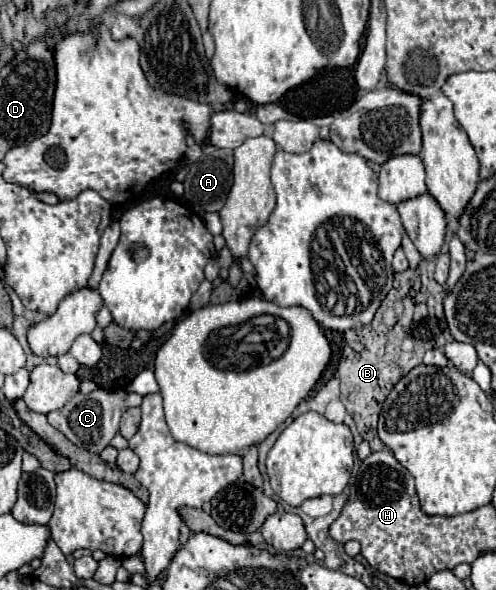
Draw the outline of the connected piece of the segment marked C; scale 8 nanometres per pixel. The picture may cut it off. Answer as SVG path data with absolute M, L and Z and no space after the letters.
M99 388L91 394L75 394L75 398L63 410L49 412L47 420L53 428L63 432L75 446L79 446L91 454L99 454L111 442L111 438L119 432L119 420L123 416L123 412L127 408L141 406L141 400L143 398L133 392Z

